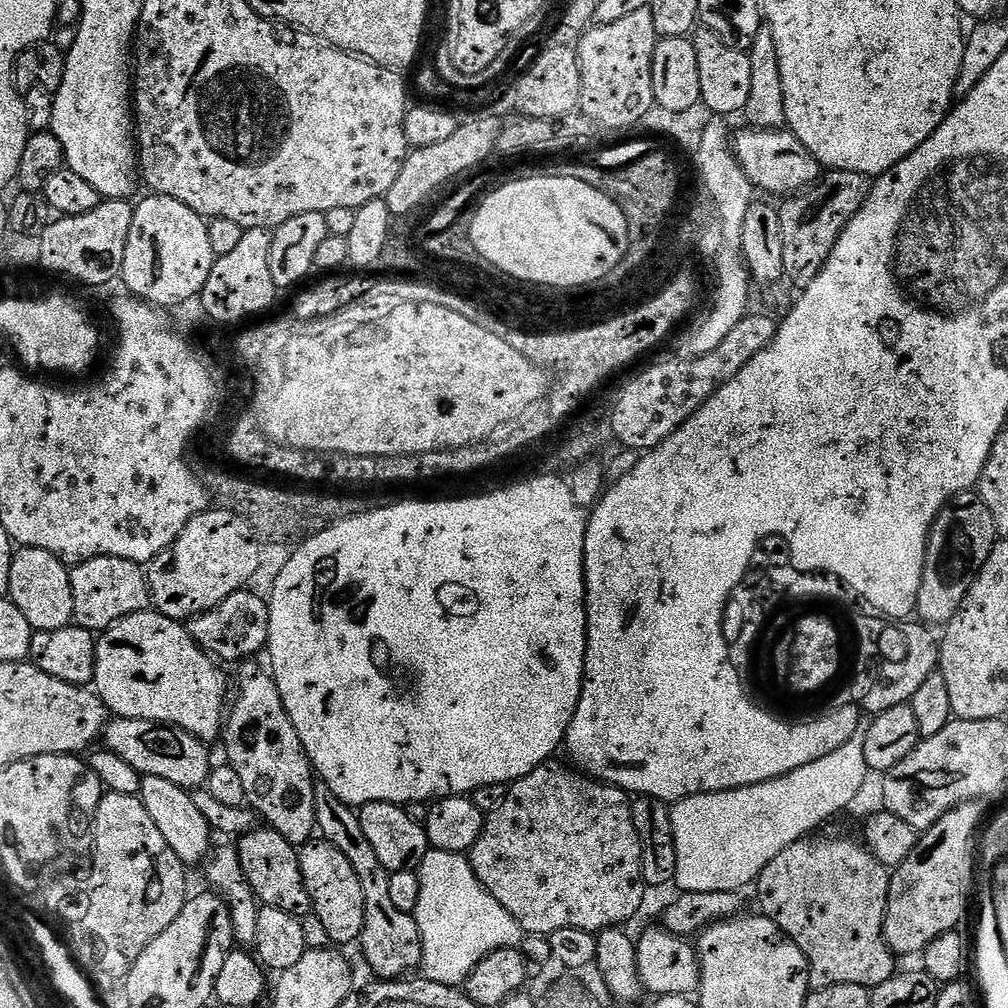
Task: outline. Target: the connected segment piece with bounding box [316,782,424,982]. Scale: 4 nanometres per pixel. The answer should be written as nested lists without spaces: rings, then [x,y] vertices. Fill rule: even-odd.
[[[322,782],[316,785],[316,826],[319,835],[333,844],[354,866],[358,882],[362,882],[364,895],[364,929],[358,941],[358,948],[364,951],[364,960],[372,967],[372,972],[384,982],[395,982],[421,967],[424,959],[420,931],[413,913],[398,910],[390,898],[390,873],[378,862],[366,834],[362,834],[359,815],[353,805],[342,802]]]

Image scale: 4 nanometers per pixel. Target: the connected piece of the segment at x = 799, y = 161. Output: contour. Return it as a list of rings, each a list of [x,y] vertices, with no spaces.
[[[752,126],[745,129],[745,132],[735,133],[731,149],[754,189],[787,198],[812,187],[820,179],[821,164],[816,161],[814,154],[810,154],[810,150],[806,150],[806,146],[802,146],[802,142],[798,142],[795,134],[787,130]]]

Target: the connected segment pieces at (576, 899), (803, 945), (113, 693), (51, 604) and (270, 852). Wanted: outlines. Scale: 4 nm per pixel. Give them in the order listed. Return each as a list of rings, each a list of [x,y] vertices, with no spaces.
[[[545,762],[539,764],[530,774],[526,774],[522,779],[515,781],[507,789],[504,801],[491,813],[487,813],[484,821],[484,829],[475,845],[470,851],[472,869],[477,878],[482,882],[482,886],[502,906],[523,926],[525,933],[529,937],[543,936],[549,938],[558,930],[573,928],[599,934],[606,928],[627,925],[627,920],[632,920],[636,916],[636,911],[644,904],[644,867],[642,866],[642,846],[640,845],[640,835],[634,826],[632,817],[632,800],[629,793],[623,788],[618,788],[610,784],[603,783],[595,778],[589,778],[579,771],[573,770],[567,763],[556,764],[557,762]]]
[[[824,834],[794,842],[794,846],[782,850],[762,870],[754,885],[760,899],[759,911],[770,917],[796,943],[798,950],[802,950],[808,959],[808,982],[813,989],[843,984],[874,989],[898,971],[897,957],[884,941],[884,915],[892,881],[890,870],[859,839],[820,835]]]
[[[149,610],[130,614],[99,633],[96,641],[94,691],[113,717],[122,720],[153,720],[155,724],[186,730],[205,742],[219,741],[226,719],[226,697],[230,692],[230,684],[224,681],[219,667],[221,665],[213,657],[193,642],[192,635],[181,621],[171,620],[158,611]]]
[[[20,548],[13,555],[10,566],[10,586],[8,596],[18,610],[22,610],[26,622],[33,630],[62,630],[74,620],[74,594],[72,593],[72,573],[54,554],[37,548]]]
[[[266,826],[245,833],[236,844],[243,874],[250,882],[256,899],[265,907],[281,909],[297,918],[311,915],[312,899],[302,878],[300,855],[297,847]]]

